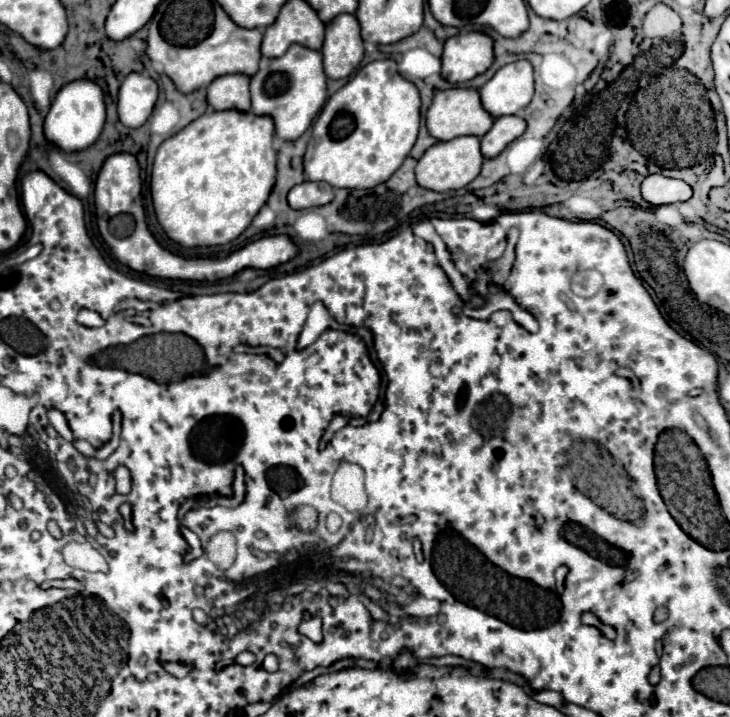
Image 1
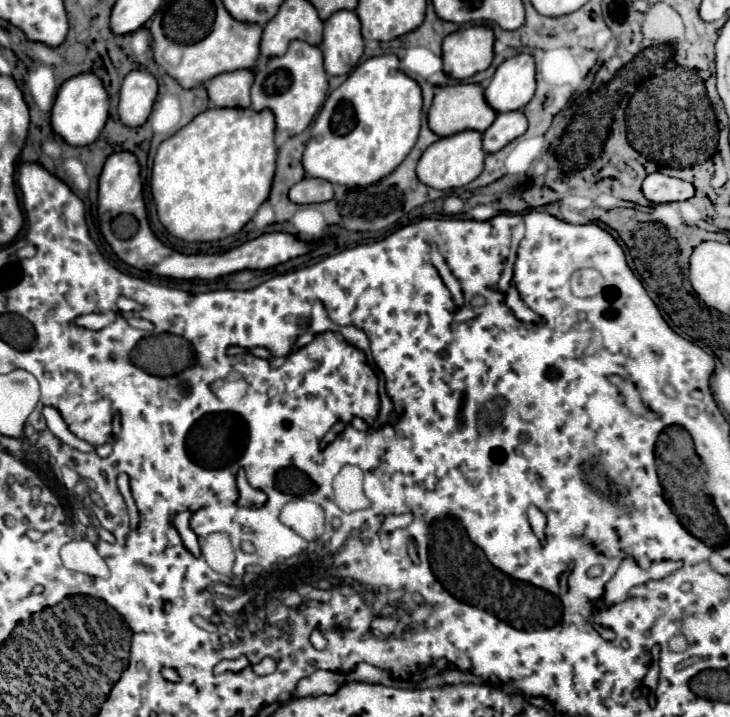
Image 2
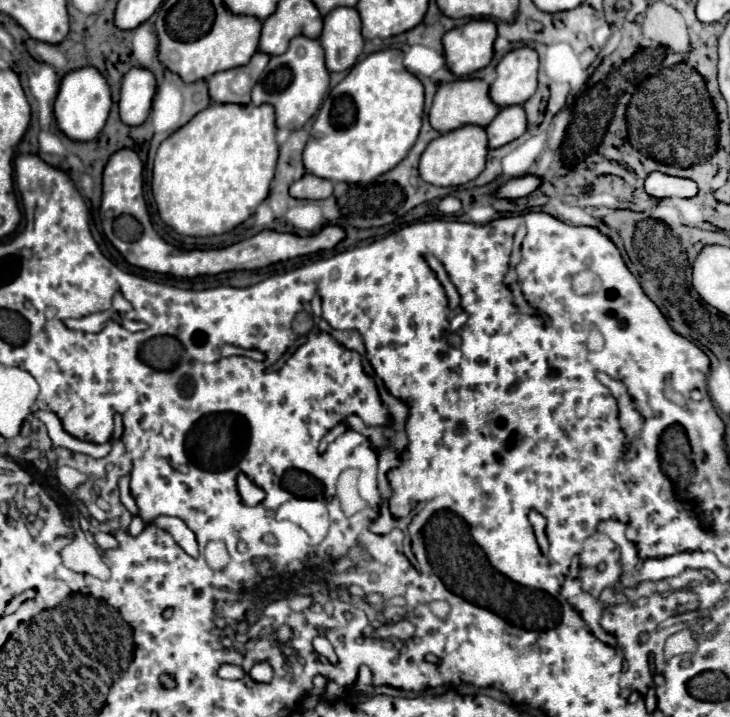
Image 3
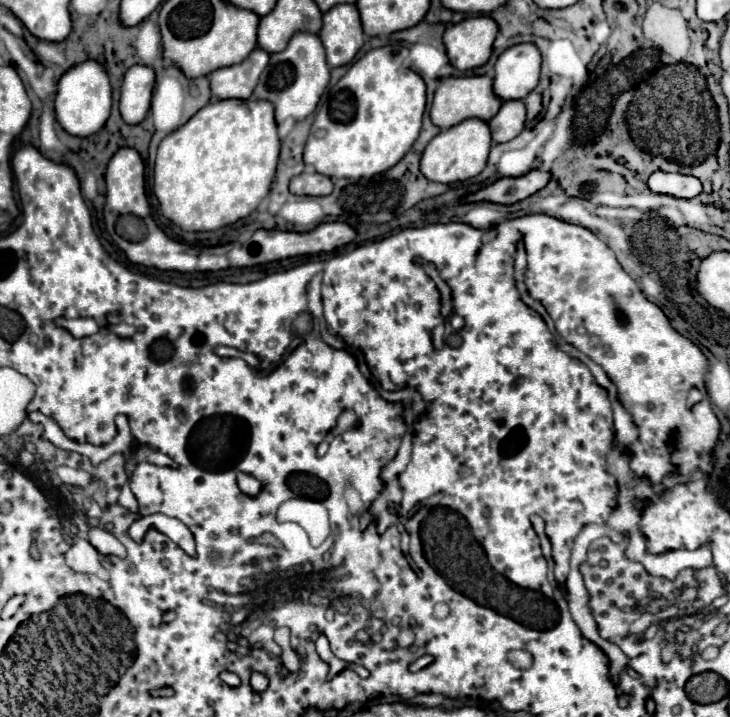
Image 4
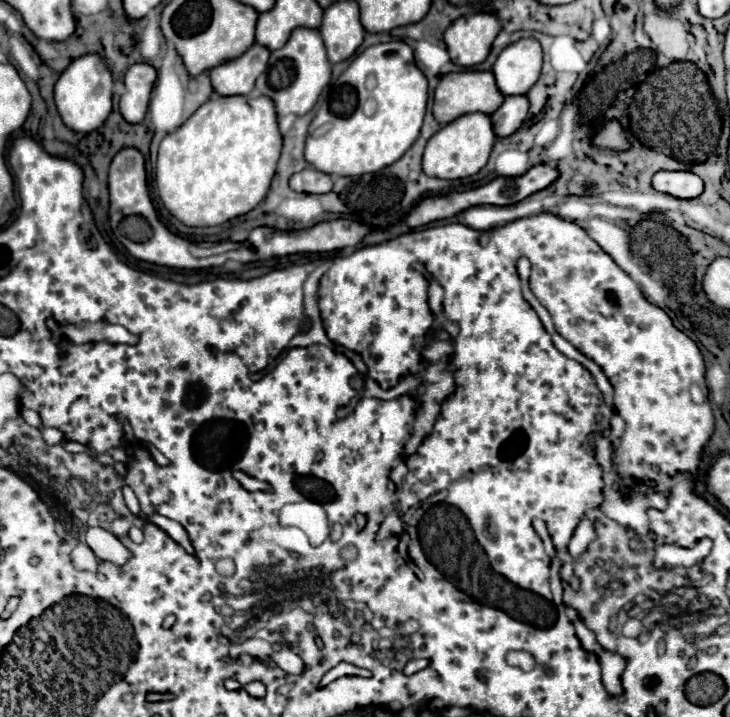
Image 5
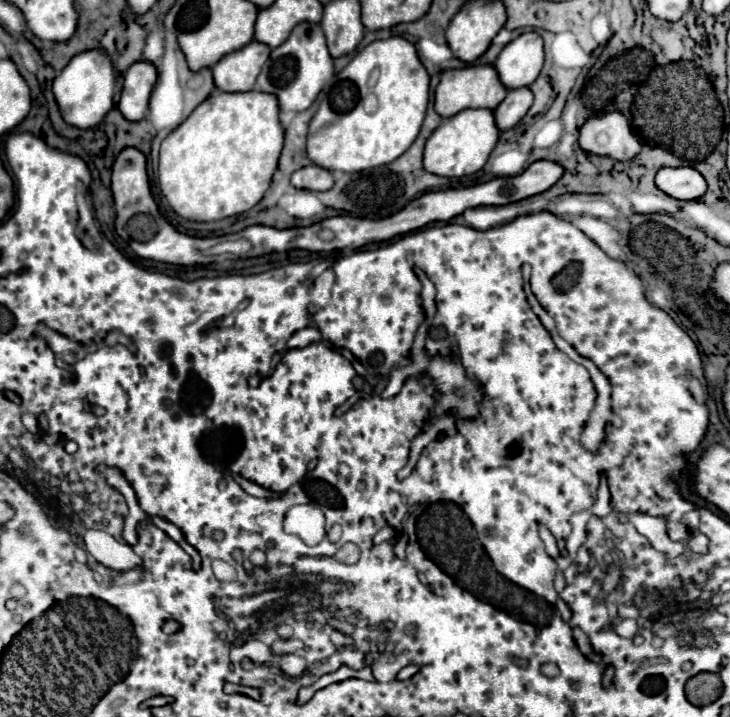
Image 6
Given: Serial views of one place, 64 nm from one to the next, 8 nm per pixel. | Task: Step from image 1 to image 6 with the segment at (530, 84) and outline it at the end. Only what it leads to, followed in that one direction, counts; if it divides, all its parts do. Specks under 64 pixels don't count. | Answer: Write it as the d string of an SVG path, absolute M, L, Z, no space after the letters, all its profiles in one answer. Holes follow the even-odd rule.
M524 32L498 54L494 66L502 84L512 88L530 86L544 64L544 40L538 32Z

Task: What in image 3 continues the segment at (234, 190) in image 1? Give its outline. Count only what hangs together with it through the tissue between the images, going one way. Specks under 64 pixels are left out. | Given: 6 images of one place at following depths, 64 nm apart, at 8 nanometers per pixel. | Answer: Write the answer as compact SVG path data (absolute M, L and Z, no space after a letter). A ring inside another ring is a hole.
M218 104L198 112L188 124L168 136L154 158L152 192L158 204L160 218L178 234L184 236L212 236L232 230L242 224L256 206L268 196L270 182L278 160L274 108L270 104Z

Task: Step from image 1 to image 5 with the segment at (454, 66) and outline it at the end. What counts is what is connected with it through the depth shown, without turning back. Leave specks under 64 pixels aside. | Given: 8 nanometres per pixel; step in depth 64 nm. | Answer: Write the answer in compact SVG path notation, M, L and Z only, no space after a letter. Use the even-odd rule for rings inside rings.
M474 12L454 20L444 32L450 58L458 66L480 64L500 32L500 20L494 12Z

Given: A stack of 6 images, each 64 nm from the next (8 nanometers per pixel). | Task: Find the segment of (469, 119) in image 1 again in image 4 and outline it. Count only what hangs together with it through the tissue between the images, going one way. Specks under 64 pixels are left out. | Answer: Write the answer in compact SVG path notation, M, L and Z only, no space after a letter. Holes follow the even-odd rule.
M448 76L448 78L442 78L436 88L430 116L436 126L446 130L466 118L490 120L500 110L500 104L502 100L494 94L492 78L488 76Z

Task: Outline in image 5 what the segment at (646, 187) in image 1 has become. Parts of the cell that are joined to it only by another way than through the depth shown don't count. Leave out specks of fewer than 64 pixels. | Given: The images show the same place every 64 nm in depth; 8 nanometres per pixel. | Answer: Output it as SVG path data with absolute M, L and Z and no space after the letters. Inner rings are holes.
M656 172L652 180L658 192L666 192L674 198L698 198L704 192L704 182L694 172Z

